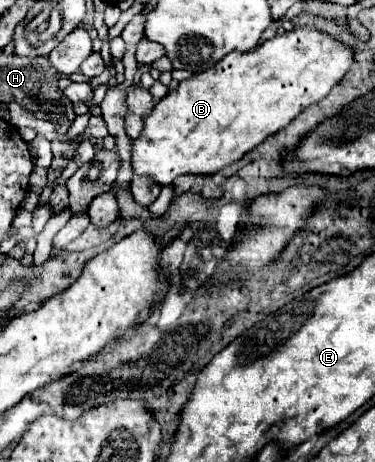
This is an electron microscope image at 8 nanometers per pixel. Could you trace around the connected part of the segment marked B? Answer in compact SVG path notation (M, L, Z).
M309 28L277 34L251 52L227 54L213 68L179 82L179 88L169 92L151 114L145 116L143 132L133 140L131 168L137 176L149 176L159 186L173 186L175 178L183 174L215 174L237 162L267 136L285 128L305 106L325 98L325 94L341 82L349 64L353 64L353 52L345 44Z

